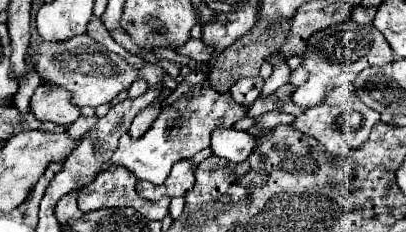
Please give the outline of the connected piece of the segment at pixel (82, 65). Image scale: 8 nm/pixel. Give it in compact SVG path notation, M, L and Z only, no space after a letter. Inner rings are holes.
M77 35L77 37L71 37L61 43L53 43L53 45L43 41L39 45L35 69L43 79L71 91L73 103L79 107L99 107L103 103L109 103L121 91L127 91L131 83L139 77L145 77L149 89L163 87L163 75L165 75L165 71L153 63L147 63L141 69L129 65L123 57L119 57L117 53L111 53L101 43L93 41L89 35Z

